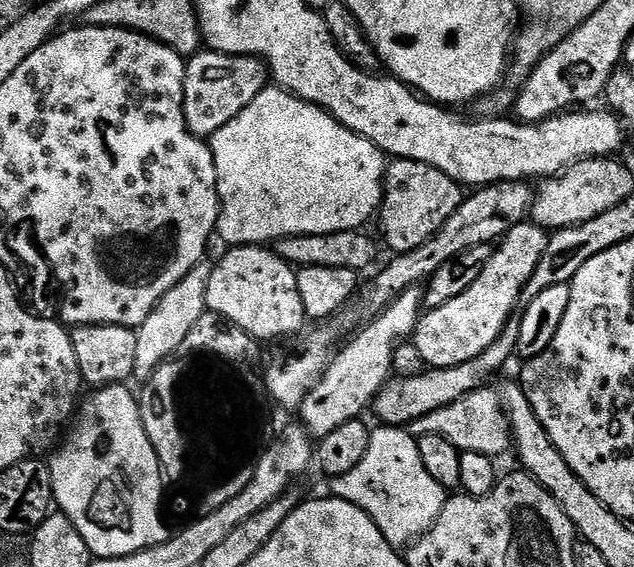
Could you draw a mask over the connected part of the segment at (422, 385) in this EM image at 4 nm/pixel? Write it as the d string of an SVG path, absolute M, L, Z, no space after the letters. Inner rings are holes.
M513 316L504 325L504 331L474 360L461 366L446 366L443 368L428 368L423 372L407 376L392 376L384 383L384 387L376 393L374 410L380 417L379 421L386 426L407 427L422 416L430 416L430 412L438 412L438 408L446 408L446 404L454 404L454 400L462 400L470 392L487 387L488 382L516 354L520 319Z

